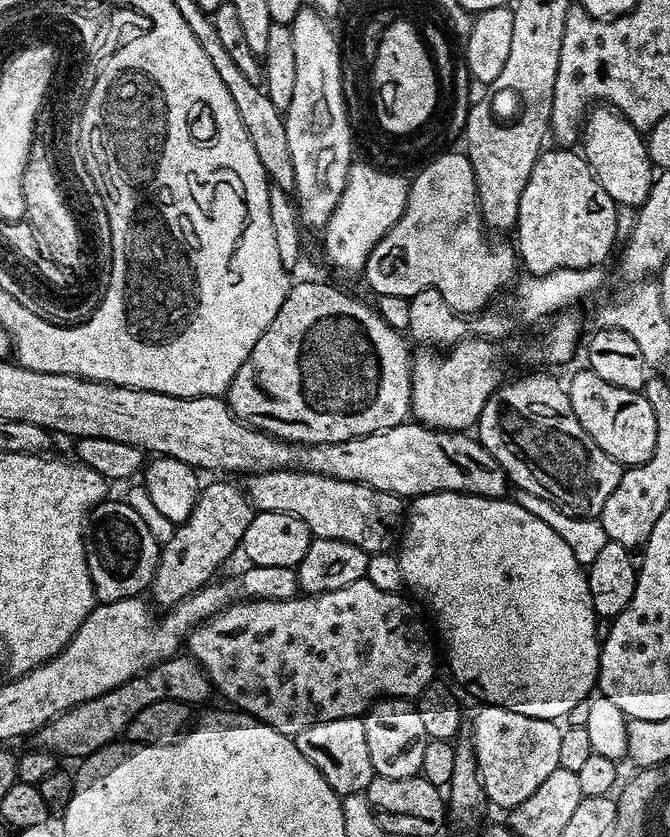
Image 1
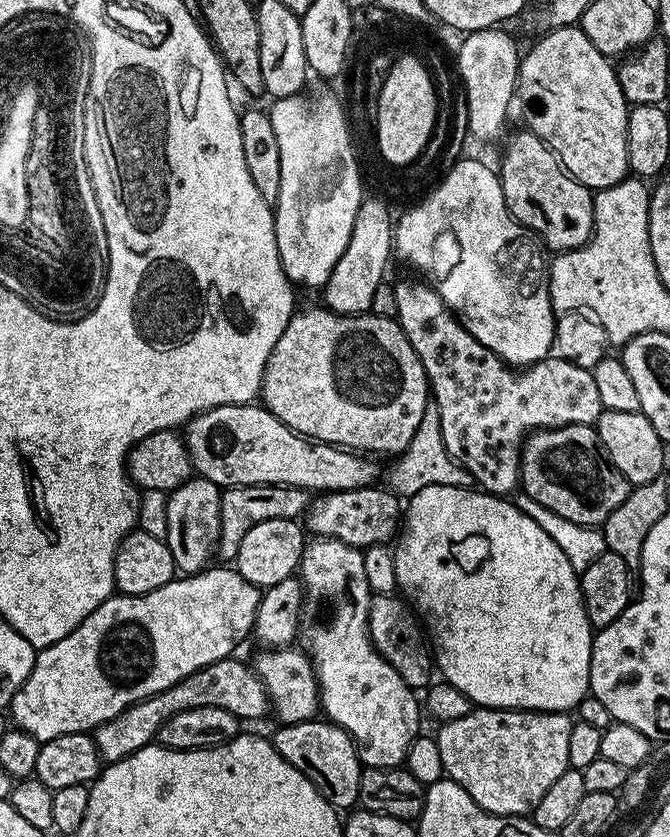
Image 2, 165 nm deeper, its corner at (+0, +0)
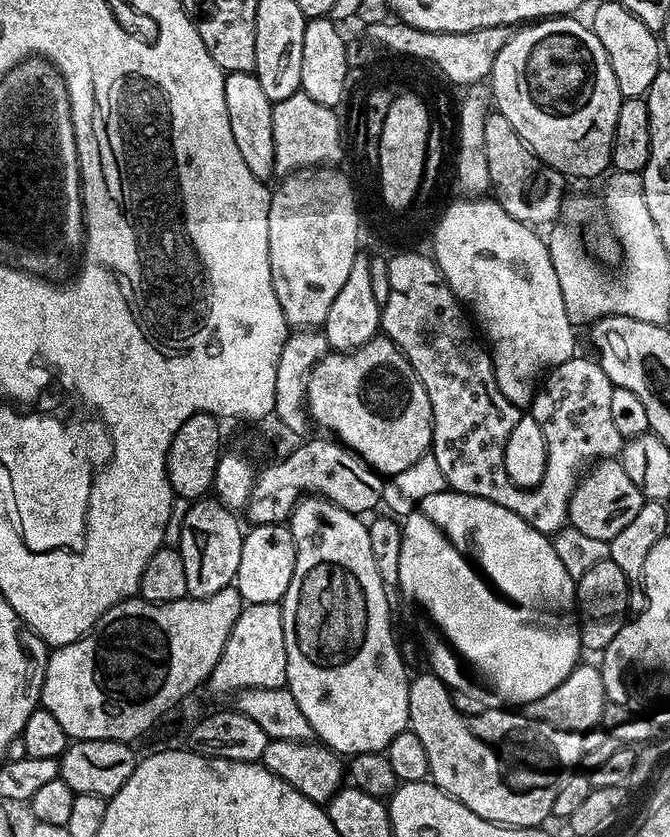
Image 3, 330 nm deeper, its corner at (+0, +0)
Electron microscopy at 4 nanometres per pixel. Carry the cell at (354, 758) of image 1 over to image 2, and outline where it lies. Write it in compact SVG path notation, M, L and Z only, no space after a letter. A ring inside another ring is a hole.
M313 718L297 724L280 724L277 732L270 736L272 745L330 802L337 810L352 810L357 807L360 795L358 794L358 782L362 765L360 756L356 753L356 743L348 737L348 732L338 725L324 718Z

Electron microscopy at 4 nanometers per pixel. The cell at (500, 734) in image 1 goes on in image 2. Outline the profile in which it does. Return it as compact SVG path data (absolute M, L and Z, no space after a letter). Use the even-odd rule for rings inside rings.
M473 707L472 712L466 714L466 718L454 718L454 722L440 724L438 728L440 732L435 733L438 750L442 754L445 777L458 782L458 786L462 786L462 790L466 790L466 794L470 794L470 798L474 798L474 802L478 802L478 806L482 806L482 810L493 812L495 816L524 816L531 813L536 804L542 802L542 794L546 794L546 790L550 790L550 786L554 786L554 782L558 782L558 778L562 778L562 774L569 771L570 734L572 733L573 723L573 717L563 712L533 712L531 710L513 710L510 708Z

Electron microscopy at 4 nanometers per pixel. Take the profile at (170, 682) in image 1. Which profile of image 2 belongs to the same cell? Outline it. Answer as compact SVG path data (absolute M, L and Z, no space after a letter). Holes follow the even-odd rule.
M237 658L219 660L194 674L190 678L182 678L170 690L162 690L142 702L132 704L118 718L110 718L110 722L100 724L94 730L96 749L105 765L118 762L159 737L162 726L174 718L174 714L182 714L182 710L194 710L198 706L218 706L222 710L230 710L242 722L260 720L270 712L268 695L264 689L264 681Z

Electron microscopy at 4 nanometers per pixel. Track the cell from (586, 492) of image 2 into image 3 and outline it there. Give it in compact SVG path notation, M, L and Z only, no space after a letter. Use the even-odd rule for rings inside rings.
M619 459L597 460L577 479L576 488L568 503L568 524L587 537L609 541L637 516L644 501L643 494L638 486L634 486L634 482L630 482L630 474L626 474Z

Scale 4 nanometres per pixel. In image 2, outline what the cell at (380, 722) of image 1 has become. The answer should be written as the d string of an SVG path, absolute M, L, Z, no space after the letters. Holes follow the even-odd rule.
M316 538L305 547L298 569L298 579L302 585L298 640L316 670L323 715L348 732L348 737L356 743L361 765L364 768L398 768L407 761L410 746L421 735L422 704L417 693L400 677L398 670L394 670L394 666L390 666L390 662L386 662L386 658L382 658L372 645L368 633L368 611L374 593L366 582L363 557L361 549L341 540Z

